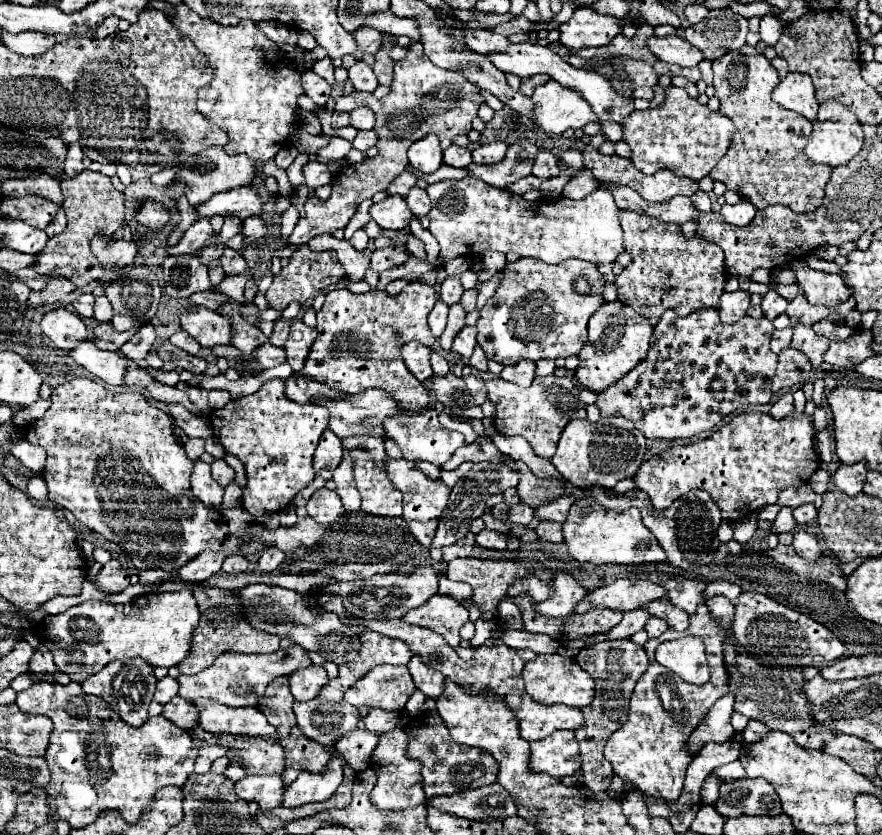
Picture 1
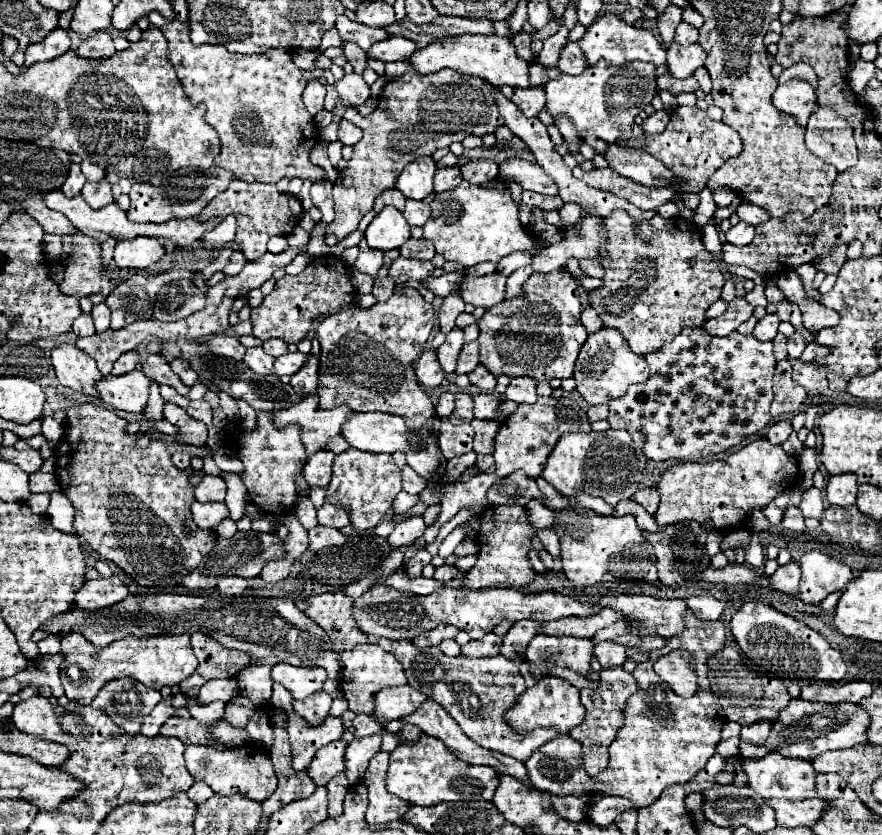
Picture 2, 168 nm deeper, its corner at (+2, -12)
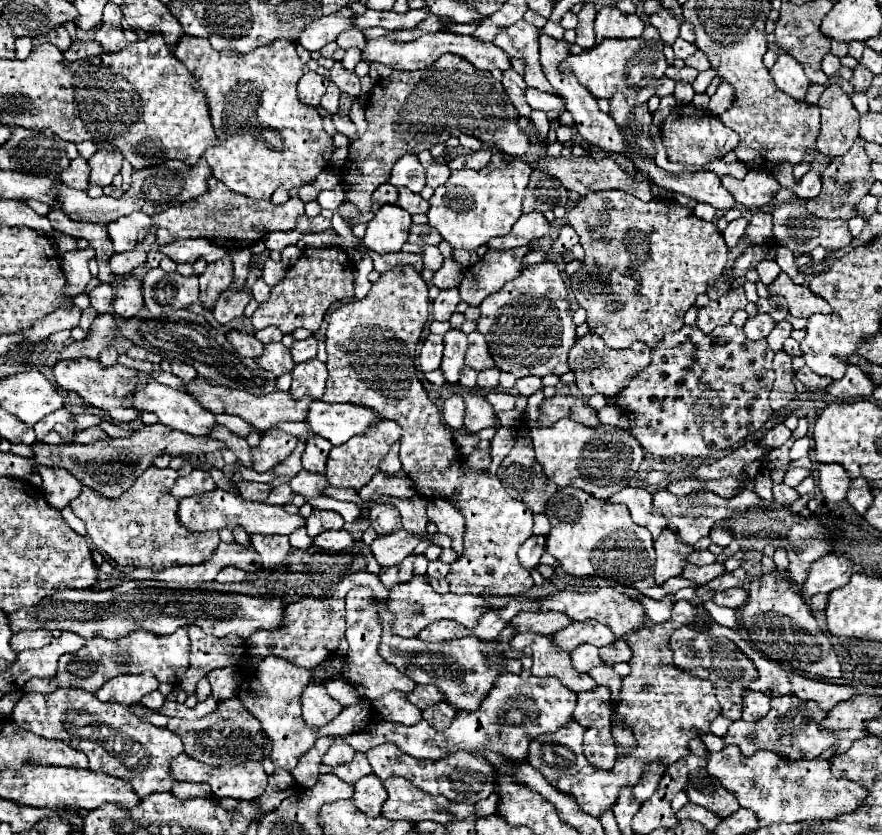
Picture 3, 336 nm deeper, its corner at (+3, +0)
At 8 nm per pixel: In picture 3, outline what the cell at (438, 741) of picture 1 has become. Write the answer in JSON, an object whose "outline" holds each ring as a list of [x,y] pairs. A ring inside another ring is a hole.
{"outline":[[[384,743],[384,745],[378,745],[376,749],[368,751],[366,755],[374,769],[374,775],[376,777],[380,775],[382,781],[386,781],[390,777],[404,777],[404,779],[412,781],[418,789],[422,789],[430,795],[444,795],[448,801],[454,801],[454,803],[474,805],[494,793],[492,765],[484,757],[474,757],[472,753],[466,753],[466,751],[458,751],[440,761],[428,761],[428,759],[414,759],[414,757],[402,753],[398,747]]]}

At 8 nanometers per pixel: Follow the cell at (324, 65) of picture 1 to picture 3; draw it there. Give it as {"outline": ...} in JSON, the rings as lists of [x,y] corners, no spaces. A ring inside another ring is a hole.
{"outline":[[[330,83],[328,89],[326,89],[326,93],[324,93],[324,97],[322,97],[322,101],[320,101],[320,105],[322,105],[328,113],[332,113],[332,115],[338,113],[338,95],[340,95],[340,91]]]}

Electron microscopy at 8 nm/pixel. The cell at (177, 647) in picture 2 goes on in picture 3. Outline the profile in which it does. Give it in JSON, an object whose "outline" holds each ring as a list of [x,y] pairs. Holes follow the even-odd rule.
{"outline":[[[178,629],[172,635],[154,635],[150,631],[134,631],[118,641],[92,641],[92,645],[84,645],[76,657],[64,655],[58,661],[58,673],[50,681],[50,685],[30,685],[28,691],[50,693],[58,687],[74,687],[96,693],[106,681],[126,673],[144,673],[150,671],[160,683],[178,685],[188,669],[188,655],[190,655],[190,641],[186,629]]]}

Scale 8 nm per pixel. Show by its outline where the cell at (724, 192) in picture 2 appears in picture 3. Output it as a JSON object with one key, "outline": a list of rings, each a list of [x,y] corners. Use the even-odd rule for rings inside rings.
{"outline":[[[764,169],[748,171],[742,181],[732,177],[720,177],[722,185],[734,193],[734,199],[750,209],[762,209],[768,207],[774,199],[774,195],[780,191],[780,183]]]}

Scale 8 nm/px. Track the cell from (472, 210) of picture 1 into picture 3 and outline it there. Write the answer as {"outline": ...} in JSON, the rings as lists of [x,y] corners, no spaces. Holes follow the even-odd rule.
{"outline":[[[498,153],[492,155],[490,165],[480,171],[454,171],[446,185],[438,187],[430,197],[430,211],[428,211],[428,225],[438,229],[438,233],[454,247],[454,249],[478,249],[480,245],[488,243],[492,237],[500,237],[510,233],[512,225],[522,215],[522,197],[528,185],[528,177],[532,173],[532,165],[522,157],[500,157]]]}

